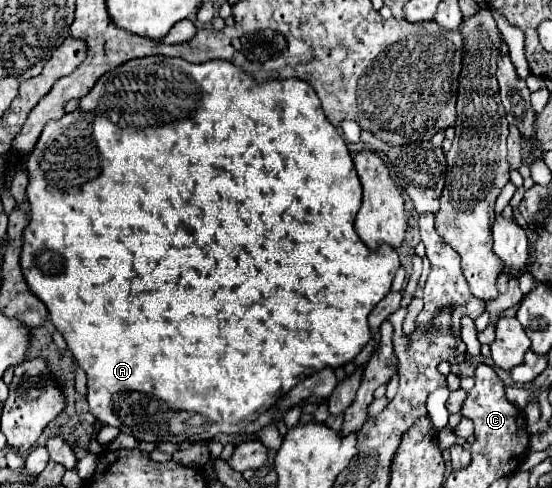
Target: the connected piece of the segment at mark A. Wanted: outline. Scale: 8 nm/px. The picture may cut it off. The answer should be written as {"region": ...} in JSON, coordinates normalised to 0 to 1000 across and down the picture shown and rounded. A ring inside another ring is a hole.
{"region":[[[261,115],[261,119],[243,119],[236,127],[225,127],[221,135],[192,148],[185,160],[178,160],[178,168],[170,172],[170,184],[163,184],[163,193],[156,193],[145,213],[141,225],[116,234],[105,246],[91,246],[62,307],[54,311],[51,328],[47,328],[47,348],[51,348],[51,381],[47,381],[47,406],[54,414],[54,455],[43,471],[43,500],[40,500],[40,516],[36,516],[36,549],[43,561],[43,574],[51,582],[51,590],[62,598],[62,607],[69,607],[94,652],[94,664],[101,668],[101,676],[116,689],[123,713],[130,717],[141,750],[156,762],[159,787],[156,787],[156,820],[163,828],[163,844],[170,848],[174,861],[181,861],[192,873],[210,873],[217,877],[217,885],[236,889],[250,902],[264,902],[264,906],[312,906],[312,910],[330,910],[330,906],[362,906],[362,902],[380,902],[391,889],[428,889],[435,865],[442,861],[460,861],[467,852],[467,844],[478,844],[486,836],[496,832],[496,824],[514,811],[525,795],[533,795],[543,783],[543,770],[562,770],[576,758],[583,758],[587,750],[620,750],[627,738],[634,742],[652,717],[656,709],[670,697],[670,676],[667,676],[667,643],[674,639],[674,631],[707,598],[710,574],[717,553],[725,549],[725,529],[717,520],[717,512],[710,512],[707,504],[692,504],[692,512],[670,512],[652,484],[641,471],[641,451],[645,439],[656,422],[656,381],[638,332],[638,320],[627,303],[623,283],[612,275],[612,266],[591,246],[587,225],[580,217],[580,201],[569,189],[569,180],[543,164],[543,160],[518,160],[518,164],[486,164],[486,168],[464,168],[457,152],[442,148],[438,139],[431,139],[424,127],[417,123],[380,123],[370,131],[348,131],[337,127],[330,119],[308,119],[308,115]],[[156,258],[167,262],[167,287],[170,299],[178,307],[181,320],[163,320],[163,291],[156,291]]]}

